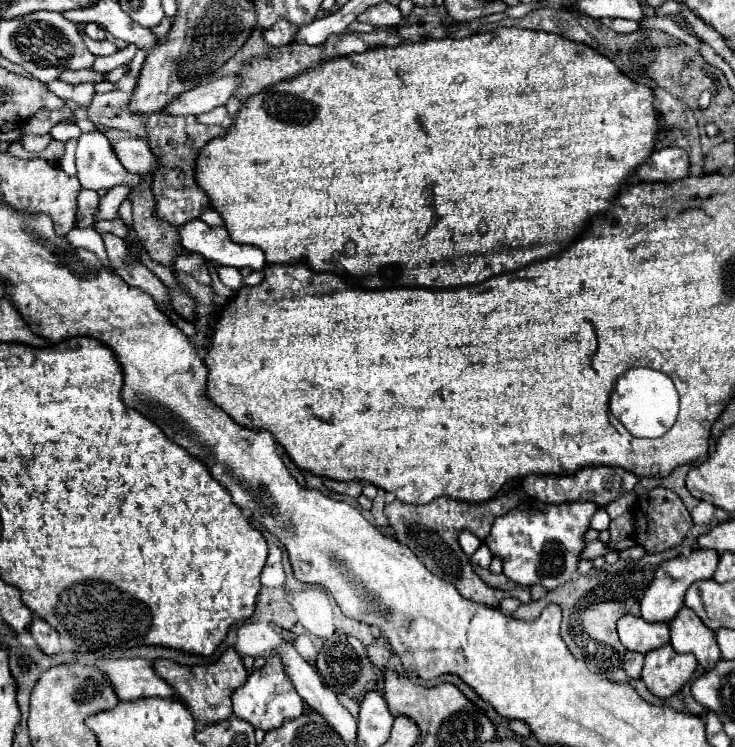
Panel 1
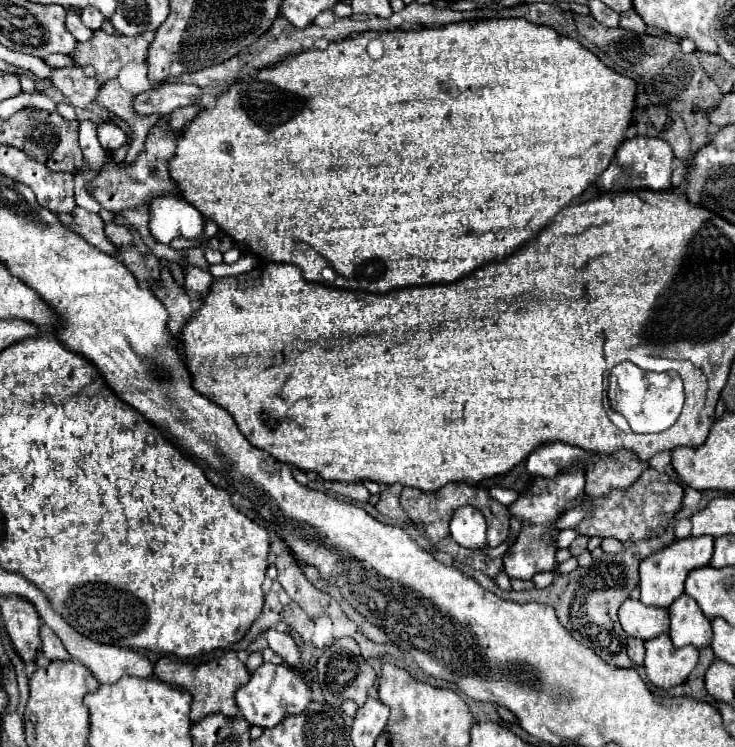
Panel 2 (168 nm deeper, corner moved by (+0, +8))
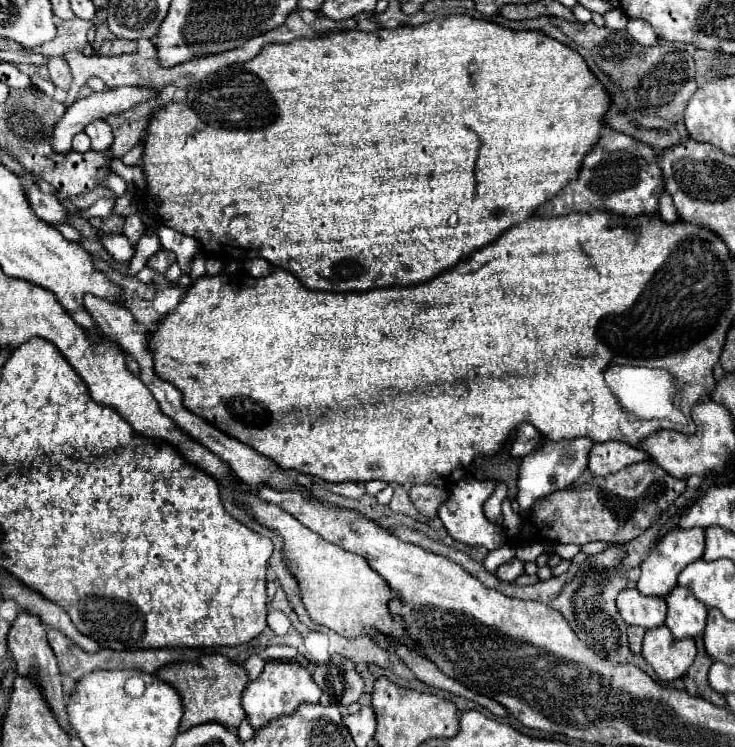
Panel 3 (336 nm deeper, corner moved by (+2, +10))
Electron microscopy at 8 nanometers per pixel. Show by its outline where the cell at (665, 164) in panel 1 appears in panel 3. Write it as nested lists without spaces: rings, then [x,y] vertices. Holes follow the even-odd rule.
[[[604,126],[598,144],[582,160],[578,178],[574,178],[570,186],[564,186],[560,194],[556,194],[544,206],[540,206],[540,210],[536,210],[536,216],[562,216],[592,210],[604,210],[624,218],[656,216],[658,200],[662,194],[662,170],[658,168],[654,150],[648,144],[636,142],[632,136],[620,134]]]

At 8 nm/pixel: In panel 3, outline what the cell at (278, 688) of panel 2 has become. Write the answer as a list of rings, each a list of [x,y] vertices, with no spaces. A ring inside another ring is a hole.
[[[266,662],[262,674],[246,686],[242,696],[242,706],[248,712],[248,722],[252,724],[252,728],[260,730],[274,718],[294,714],[300,704],[318,702],[320,696],[322,690],[314,682],[312,674],[298,662]]]

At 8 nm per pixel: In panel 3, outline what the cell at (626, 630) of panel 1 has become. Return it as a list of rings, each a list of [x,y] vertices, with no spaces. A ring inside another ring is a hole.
[[[636,588],[622,590],[618,594],[618,610],[628,626],[640,626],[644,630],[662,626],[666,620],[666,600],[658,596],[644,596]]]

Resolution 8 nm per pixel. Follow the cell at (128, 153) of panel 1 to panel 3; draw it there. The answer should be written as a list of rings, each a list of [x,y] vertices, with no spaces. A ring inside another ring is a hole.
[[[96,120],[90,122],[84,132],[90,136],[92,140],[92,150],[108,150],[112,146],[112,128],[104,122],[104,120]]]

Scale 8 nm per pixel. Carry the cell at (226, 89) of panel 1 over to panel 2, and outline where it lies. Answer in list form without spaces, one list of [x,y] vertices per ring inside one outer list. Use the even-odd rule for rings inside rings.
[[[160,84],[150,88],[148,92],[142,92],[136,96],[134,110],[140,114],[158,114],[158,116],[170,116],[176,108],[200,104],[202,100],[202,88],[196,84]]]

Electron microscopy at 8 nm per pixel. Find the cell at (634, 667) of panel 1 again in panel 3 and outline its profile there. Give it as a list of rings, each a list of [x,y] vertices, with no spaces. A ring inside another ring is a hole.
[[[628,626],[628,644],[630,644],[630,648],[634,650],[634,654],[640,654],[640,652],[642,652],[644,632],[646,632],[646,630],[642,630],[642,628],[638,628],[638,626]]]

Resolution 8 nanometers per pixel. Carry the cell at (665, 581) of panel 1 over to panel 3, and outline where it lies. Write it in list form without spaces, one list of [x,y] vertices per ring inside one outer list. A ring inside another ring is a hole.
[[[674,528],[668,532],[650,552],[650,556],[640,564],[640,578],[638,578],[638,590],[644,596],[666,596],[674,586],[678,574],[694,560],[700,560],[704,552],[704,530],[684,530]]]

